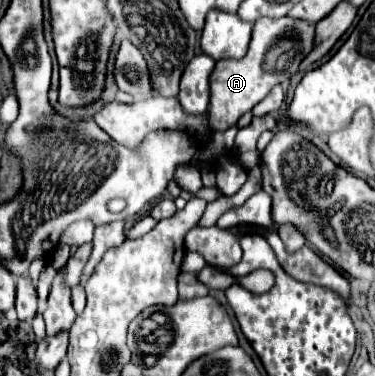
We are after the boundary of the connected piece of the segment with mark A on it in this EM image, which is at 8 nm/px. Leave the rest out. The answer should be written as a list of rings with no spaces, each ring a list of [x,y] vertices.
[[[287,17],[283,19],[283,25],[277,27],[277,21],[269,21],[269,19],[257,19],[255,25],[253,25],[253,37],[251,37],[251,43],[249,43],[249,51],[243,59],[235,61],[235,59],[223,59],[223,61],[217,61],[213,73],[211,73],[211,83],[209,83],[209,127],[213,133],[217,131],[227,131],[229,127],[233,127],[239,117],[247,111],[251,111],[275,85],[283,83],[285,79],[291,79],[291,75],[297,71],[299,67],[299,61],[301,61],[301,55],[297,55],[293,61],[291,61],[291,67],[285,69],[285,71],[279,71],[279,73],[271,73],[271,71],[265,71],[265,55],[267,55],[267,49],[279,39],[283,37],[285,33],[291,33],[293,39],[299,43],[303,55],[307,55],[311,51],[311,43],[313,43],[313,33],[315,33],[315,27],[307,27],[307,23],[295,23],[295,21],[289,21]]]

